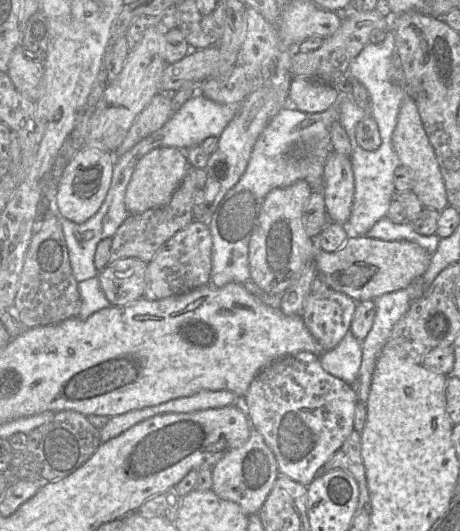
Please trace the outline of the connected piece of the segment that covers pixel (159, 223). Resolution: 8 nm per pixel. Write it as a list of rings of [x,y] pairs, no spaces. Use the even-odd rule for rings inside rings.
[[[188,167],[185,177],[167,205],[128,215],[112,237],[107,266],[128,257],[150,262],[166,241],[193,221],[193,193],[196,189],[193,169],[195,168]]]

